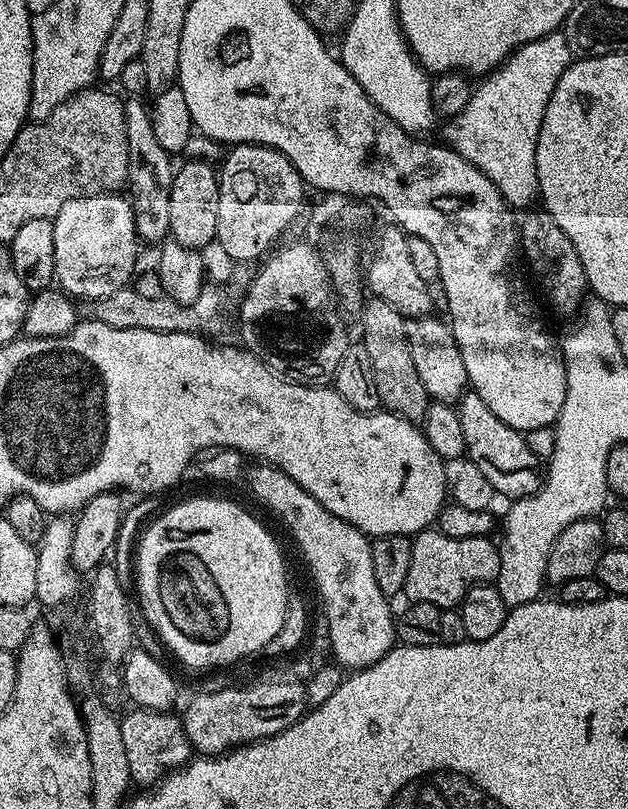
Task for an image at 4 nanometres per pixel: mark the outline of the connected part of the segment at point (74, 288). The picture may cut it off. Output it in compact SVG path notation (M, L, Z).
M109 194L74 198L74 202L66 202L52 220L55 283L77 301L87 302L114 294L114 290L125 287L137 275L138 237L132 202L122 197Z

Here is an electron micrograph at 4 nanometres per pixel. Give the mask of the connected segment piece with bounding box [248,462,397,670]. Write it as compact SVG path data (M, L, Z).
M263 462L255 465L257 468L249 474L248 480L252 483L252 492L272 512L280 515L280 520L292 531L304 560L308 563L308 572L316 583L316 592L324 603L324 620L328 623L328 644L332 647L331 659L341 669L359 670L377 664L382 657L391 652L397 643L396 626L394 623L394 611L390 605L389 597L378 590L378 582L374 579L374 562L372 561L372 545L369 537L359 532L350 522L330 514L318 498L306 494L294 478L290 478L282 470L273 468L272 465Z

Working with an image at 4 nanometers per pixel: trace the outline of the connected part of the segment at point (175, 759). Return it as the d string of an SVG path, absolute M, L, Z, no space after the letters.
M133 707L131 711L125 711L119 721L130 774L137 785L140 783L140 786L151 786L193 759L194 749L188 741L184 721L177 713L175 716L175 711L155 712L149 708L137 707Z

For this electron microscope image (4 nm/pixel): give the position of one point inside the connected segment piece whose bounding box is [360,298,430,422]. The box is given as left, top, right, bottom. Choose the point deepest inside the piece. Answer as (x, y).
(400, 390)

